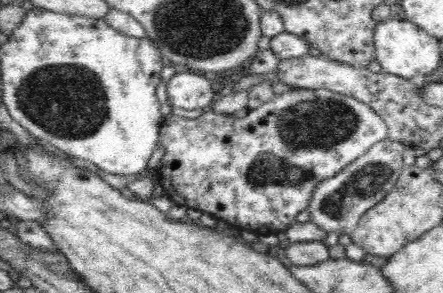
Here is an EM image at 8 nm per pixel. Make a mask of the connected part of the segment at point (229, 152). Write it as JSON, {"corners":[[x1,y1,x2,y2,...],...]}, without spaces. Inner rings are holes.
{"corners":[[295,88,292,91,284,92,284,94,273,94,273,99,262,104,259,108,249,110,245,118,234,118,232,115,218,114,214,111,207,111,196,120,188,120,188,118,180,118,176,114,170,114,163,118,159,143,166,151,160,164,160,170,157,172,156,181,163,188,164,195,167,195,176,205,187,206,203,212,208,212,216,219,222,220,231,226,238,226,246,231,256,234,260,238,272,241,273,236,279,231,285,231,290,224,296,222,296,215,308,208,312,191,322,179,336,176,340,170,344,170,350,162,354,162,356,158,360,158,366,150,370,150,376,142,389,139,388,126,384,120,368,105,344,94,332,92,330,90,314,90]]}

